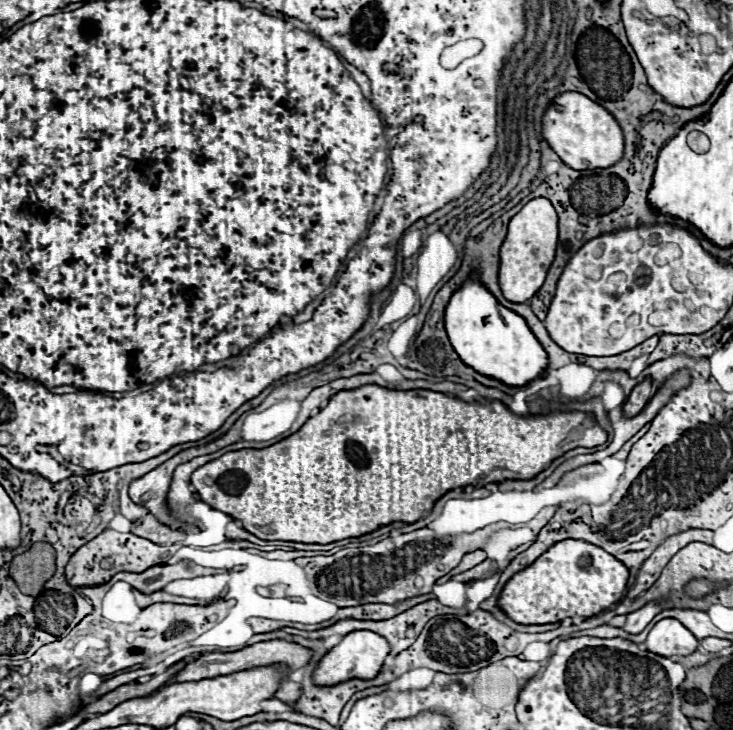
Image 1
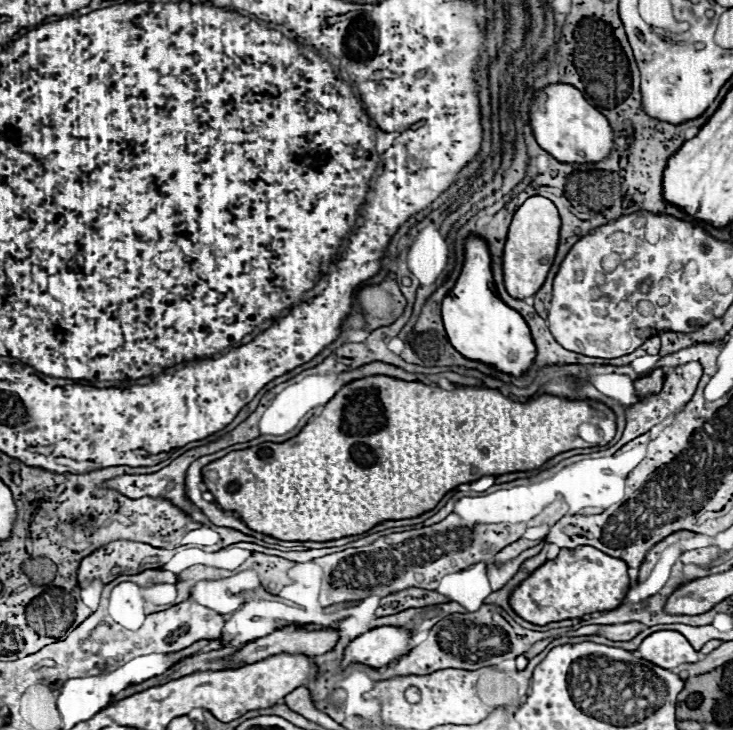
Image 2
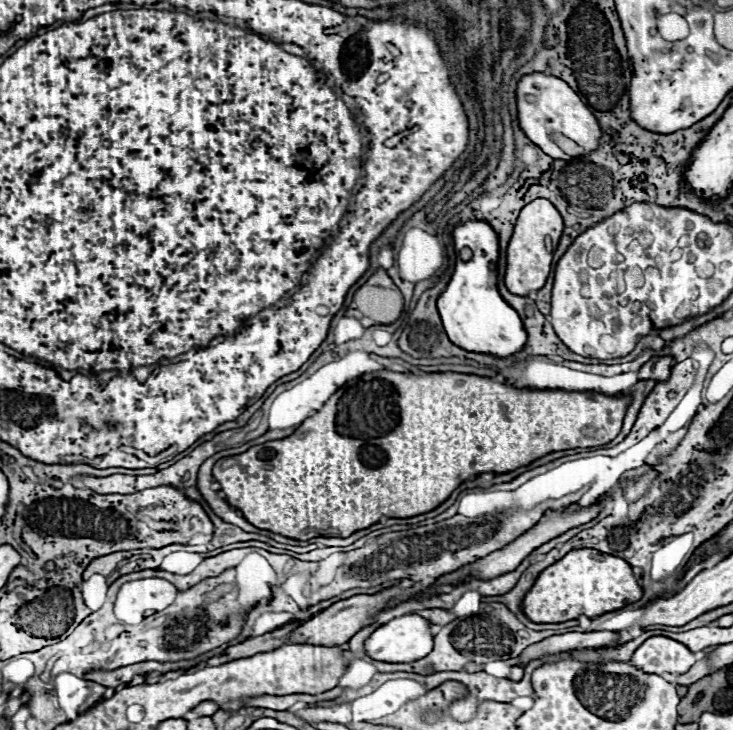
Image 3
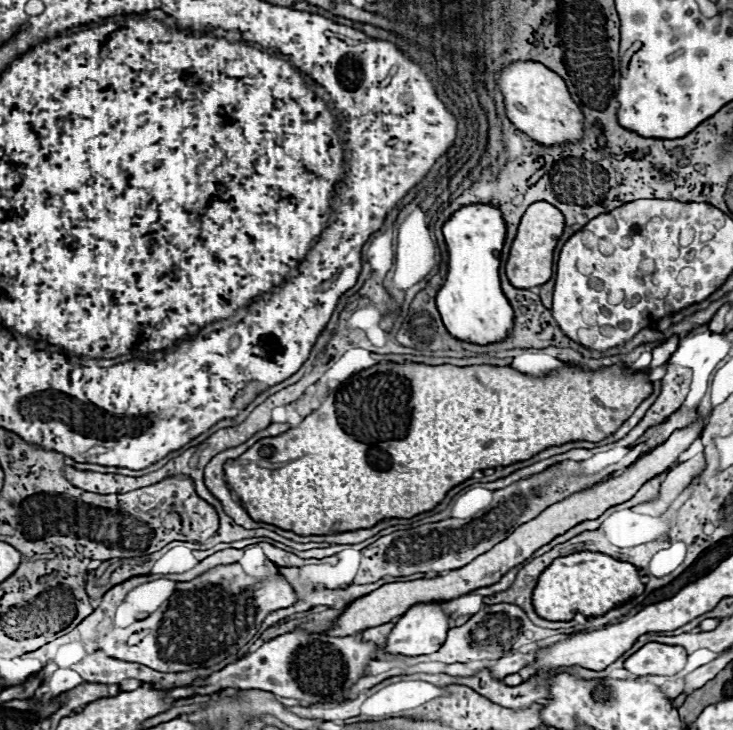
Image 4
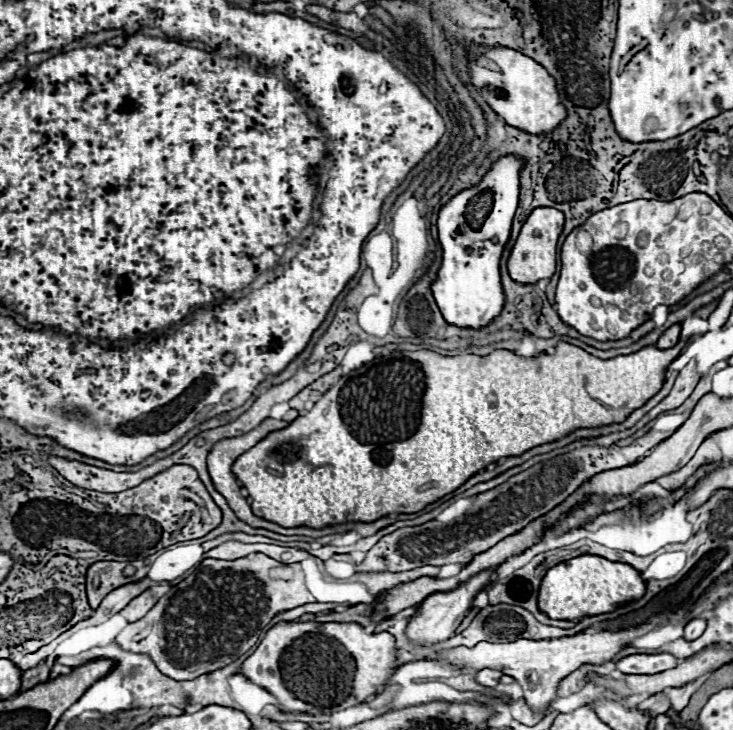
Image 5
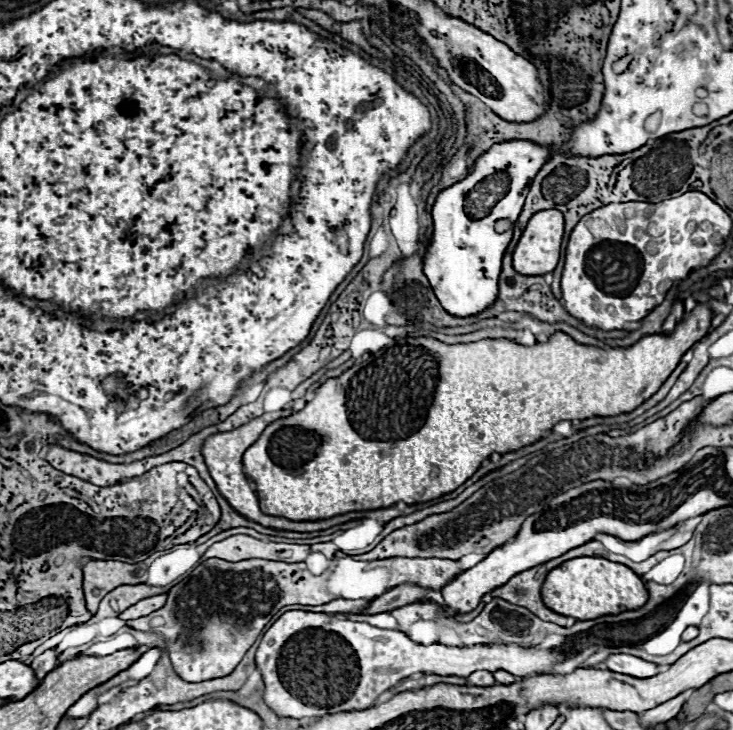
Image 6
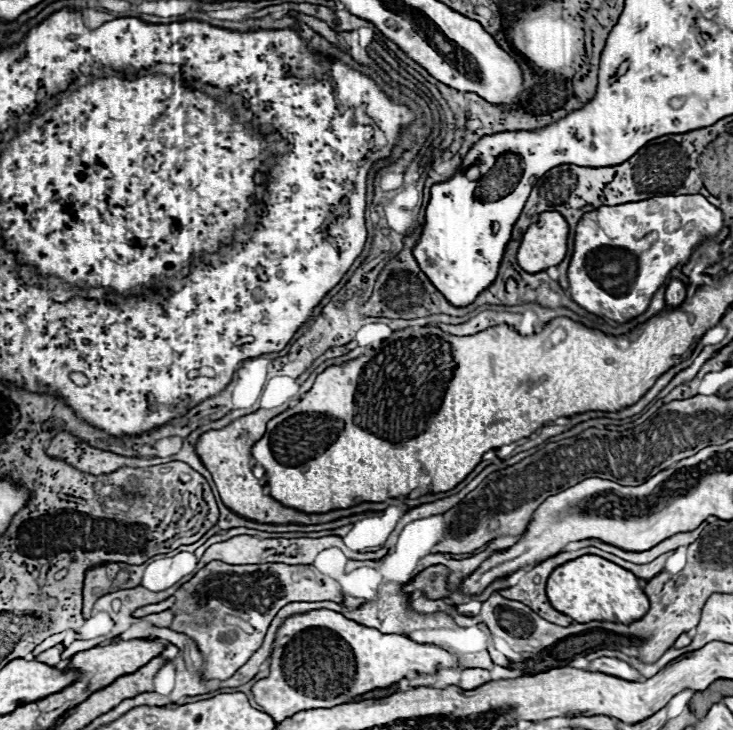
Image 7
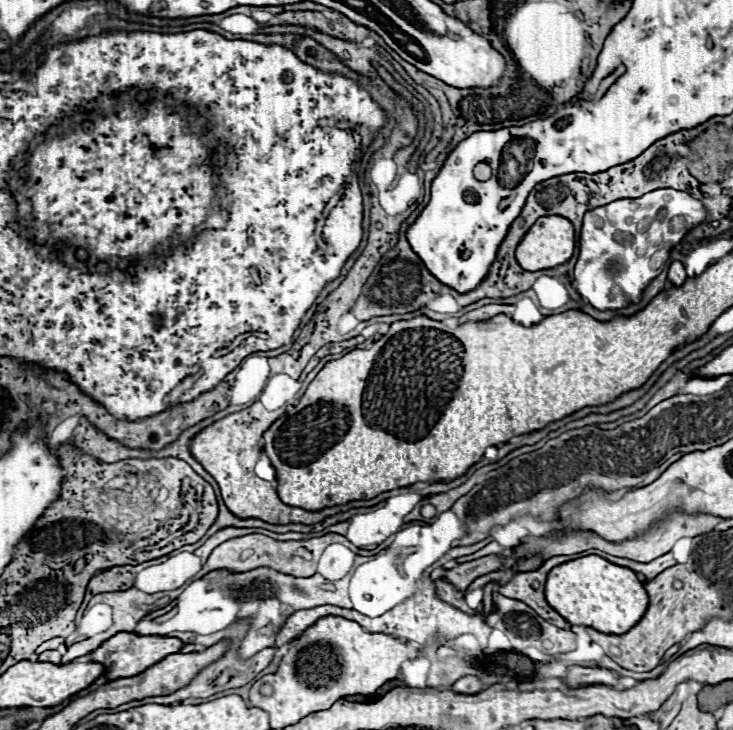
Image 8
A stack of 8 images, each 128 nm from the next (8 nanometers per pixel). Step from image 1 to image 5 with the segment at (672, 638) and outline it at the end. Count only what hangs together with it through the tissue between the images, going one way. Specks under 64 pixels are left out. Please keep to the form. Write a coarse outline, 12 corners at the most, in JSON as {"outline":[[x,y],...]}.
{"outline":[[632,654],[616,668],[624,674],[658,674],[680,660],[670,654]]}

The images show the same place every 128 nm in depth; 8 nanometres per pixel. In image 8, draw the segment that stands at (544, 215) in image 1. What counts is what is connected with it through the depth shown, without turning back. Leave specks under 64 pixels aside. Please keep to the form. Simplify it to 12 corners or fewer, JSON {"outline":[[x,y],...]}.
{"outline":[[542,216],[516,248],[518,264],[546,270],[574,254],[574,226]]}

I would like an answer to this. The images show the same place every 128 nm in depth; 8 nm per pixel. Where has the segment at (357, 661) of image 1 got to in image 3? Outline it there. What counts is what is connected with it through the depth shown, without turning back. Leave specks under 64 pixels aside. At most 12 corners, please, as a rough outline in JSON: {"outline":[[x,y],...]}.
{"outline":[[404,614],[380,626],[366,652],[412,662],[434,648],[432,622]]}

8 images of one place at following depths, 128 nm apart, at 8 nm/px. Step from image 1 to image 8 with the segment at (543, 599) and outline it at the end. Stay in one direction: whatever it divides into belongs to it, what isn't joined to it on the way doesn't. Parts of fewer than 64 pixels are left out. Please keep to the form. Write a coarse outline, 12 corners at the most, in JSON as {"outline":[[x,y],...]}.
{"outline":[[600,556],[552,568],[572,626],[628,632],[648,608],[636,572]]}

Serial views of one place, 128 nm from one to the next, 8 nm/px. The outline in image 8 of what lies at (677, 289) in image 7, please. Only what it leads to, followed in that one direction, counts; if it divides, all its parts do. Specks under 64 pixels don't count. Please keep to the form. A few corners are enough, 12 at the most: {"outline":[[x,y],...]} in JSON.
{"outline":[[674,260],[668,268],[668,280],[684,284],[686,272],[682,262]]}

